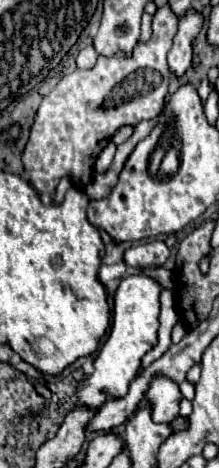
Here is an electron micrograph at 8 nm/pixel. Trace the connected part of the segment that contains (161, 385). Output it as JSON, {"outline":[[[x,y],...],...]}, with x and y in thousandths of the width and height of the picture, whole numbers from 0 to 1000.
{"outline":[[[721,803],[667,838],[667,863],[685,868],[685,889],[721,906],[795,902],[795,893],[813,889],[822,855],[831,842],[813,821],[795,821],[749,803]]]}

